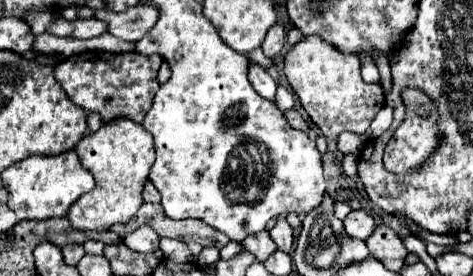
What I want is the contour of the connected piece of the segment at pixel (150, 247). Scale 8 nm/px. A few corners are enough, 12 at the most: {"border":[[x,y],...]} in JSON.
{"border":[[141,225],[125,235],[133,251],[149,253],[159,247],[159,237]]}

